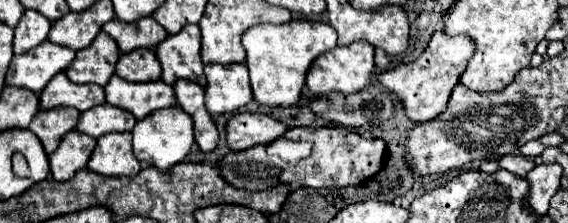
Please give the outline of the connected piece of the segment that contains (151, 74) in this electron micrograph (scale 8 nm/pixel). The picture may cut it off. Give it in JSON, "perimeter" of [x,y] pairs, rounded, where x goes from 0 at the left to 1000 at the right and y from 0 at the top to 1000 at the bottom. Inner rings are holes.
{"perimeter":[[[239,220],[208,265],[204,336],[232,372],[278,363],[285,336],[285,300],[268,220]]]}

